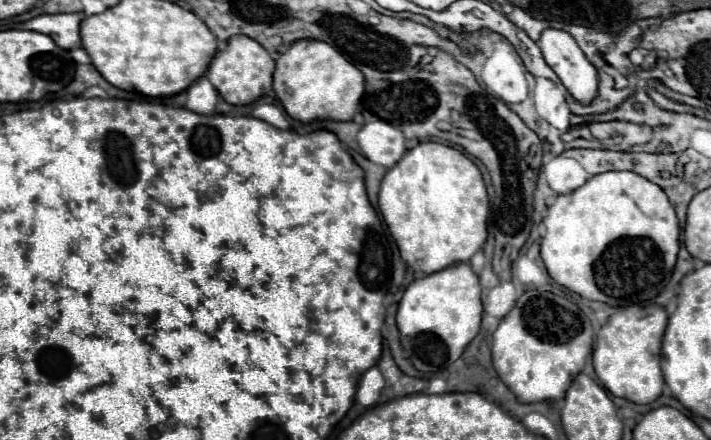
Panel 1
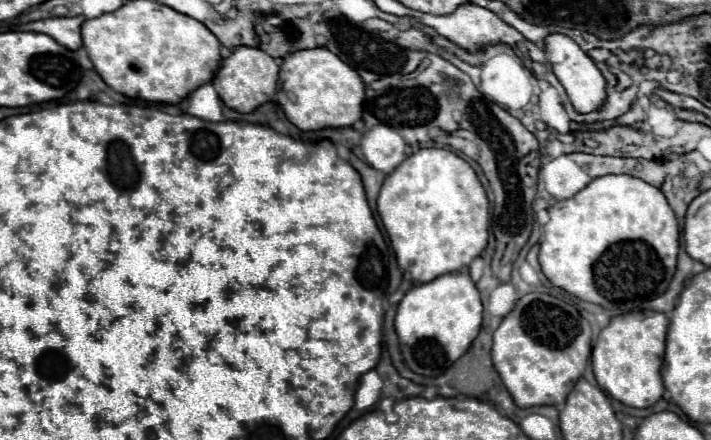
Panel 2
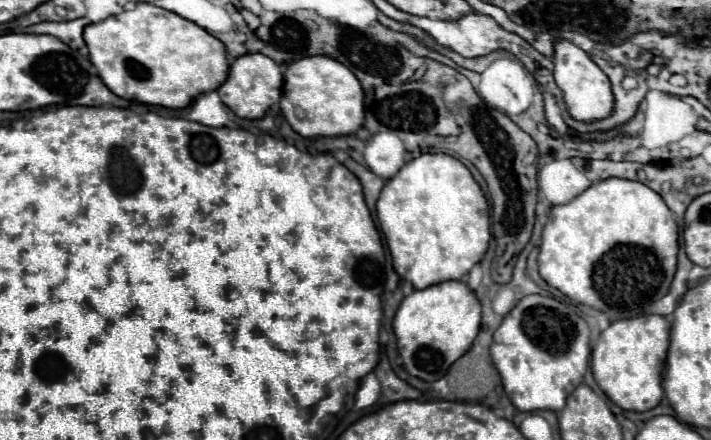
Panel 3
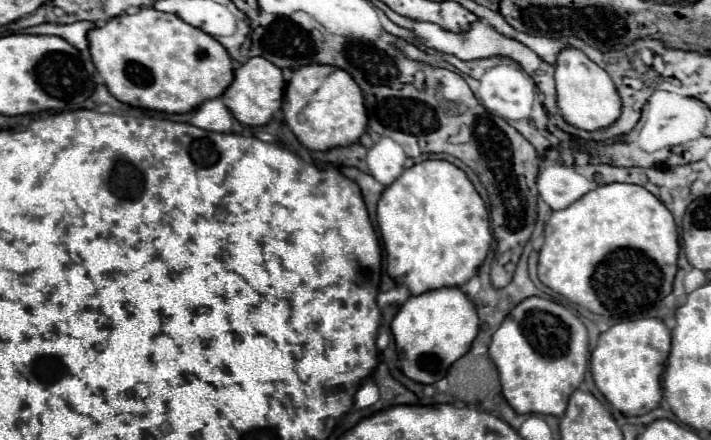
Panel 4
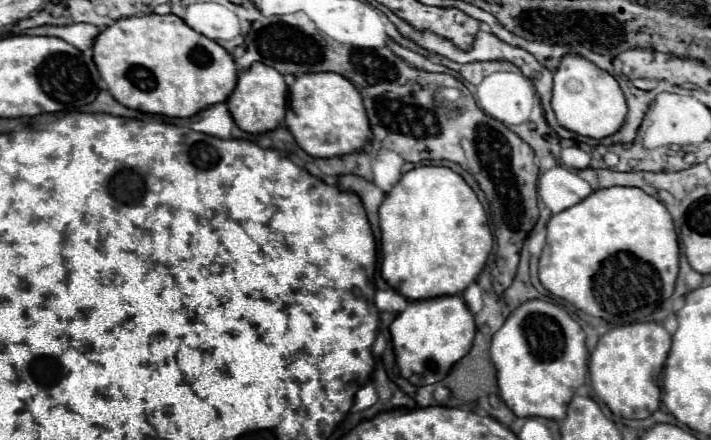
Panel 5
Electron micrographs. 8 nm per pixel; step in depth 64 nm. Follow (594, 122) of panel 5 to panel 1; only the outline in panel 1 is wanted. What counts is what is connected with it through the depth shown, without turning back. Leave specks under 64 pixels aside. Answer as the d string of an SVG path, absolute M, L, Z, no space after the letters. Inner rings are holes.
M546 28L540 34L538 46L546 64L556 72L564 88L582 104L592 100L598 92L598 72L586 60L576 40L558 28Z

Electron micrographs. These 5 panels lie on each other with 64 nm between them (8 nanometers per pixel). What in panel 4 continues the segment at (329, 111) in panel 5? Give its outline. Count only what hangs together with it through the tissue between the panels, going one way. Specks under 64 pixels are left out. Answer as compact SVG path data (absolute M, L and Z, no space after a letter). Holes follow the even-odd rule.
M306 64L292 70L292 78L286 84L282 114L288 128L310 150L326 150L358 142L366 132L368 122L364 94L354 78L346 70L328 64Z

